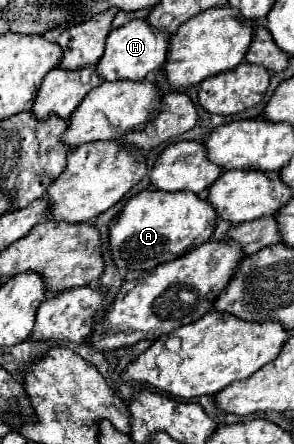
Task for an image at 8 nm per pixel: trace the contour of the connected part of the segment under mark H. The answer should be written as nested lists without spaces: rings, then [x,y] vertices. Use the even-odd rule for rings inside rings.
[[[146,19],[128,21],[122,27],[110,31],[110,35],[106,39],[104,57],[98,63],[98,73],[100,73],[100,77],[104,77],[104,81],[118,81],[118,79],[140,81],[148,73],[160,69],[166,63],[168,43],[170,43],[170,35],[148,25]]]

